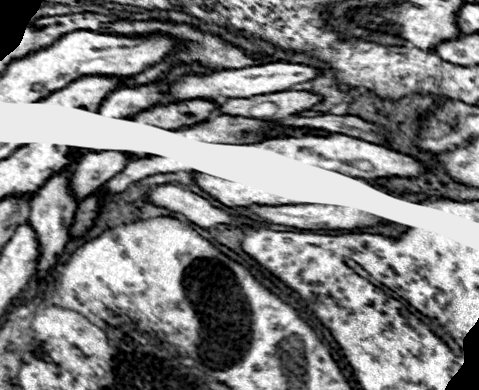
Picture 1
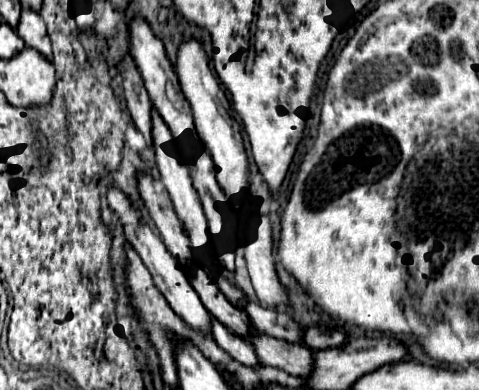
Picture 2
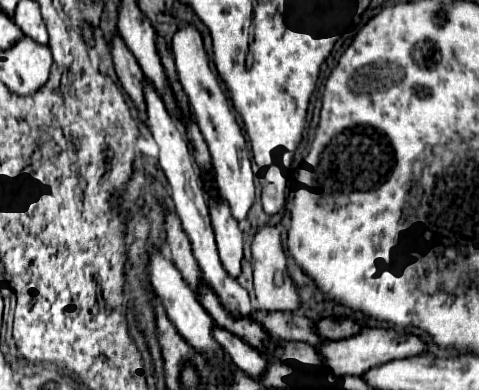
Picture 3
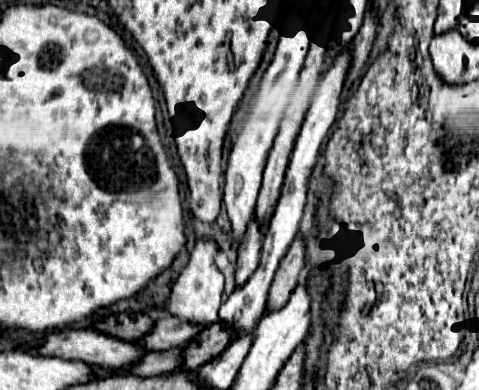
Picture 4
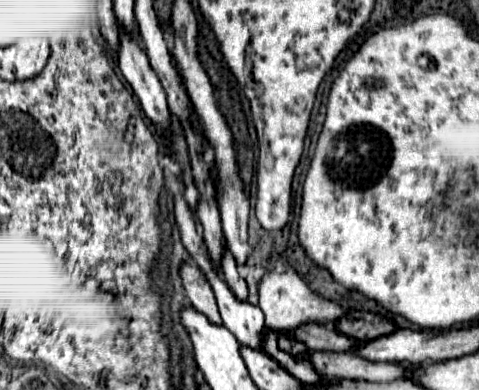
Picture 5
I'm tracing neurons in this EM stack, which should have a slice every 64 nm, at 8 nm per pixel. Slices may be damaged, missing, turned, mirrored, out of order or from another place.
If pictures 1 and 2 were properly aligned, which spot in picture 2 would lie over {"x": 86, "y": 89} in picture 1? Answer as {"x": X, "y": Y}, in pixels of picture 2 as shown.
{"x": 232, "y": 377}

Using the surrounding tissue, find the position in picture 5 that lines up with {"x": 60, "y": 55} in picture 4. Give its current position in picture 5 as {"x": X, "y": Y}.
{"x": 416, "y": 59}

